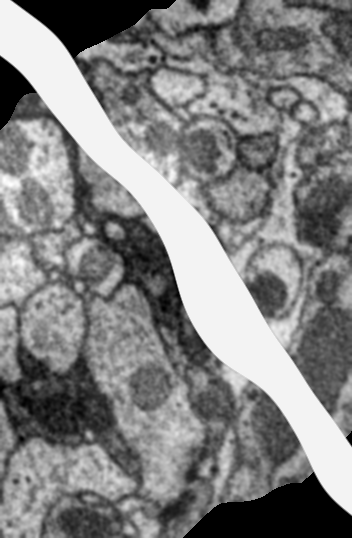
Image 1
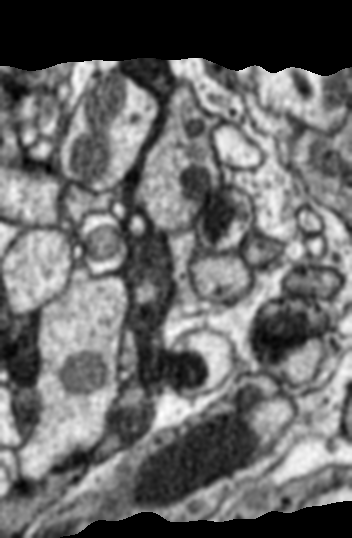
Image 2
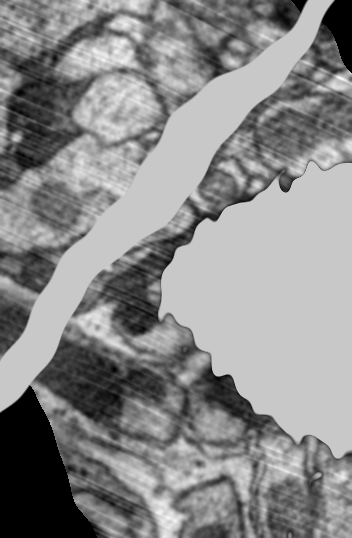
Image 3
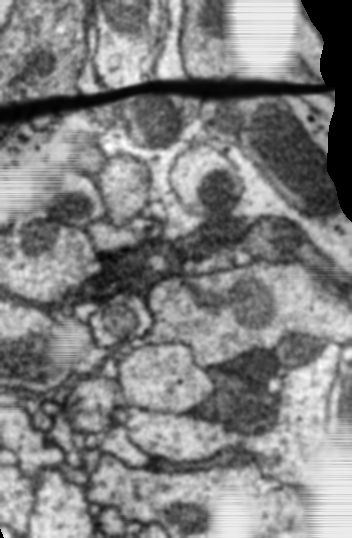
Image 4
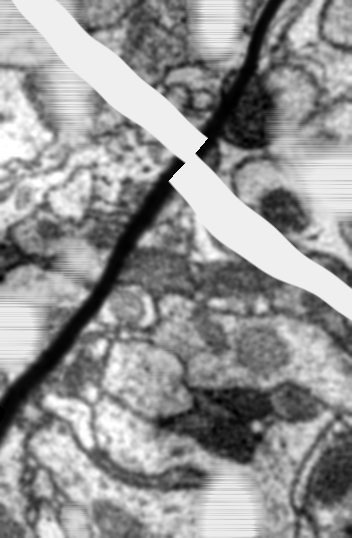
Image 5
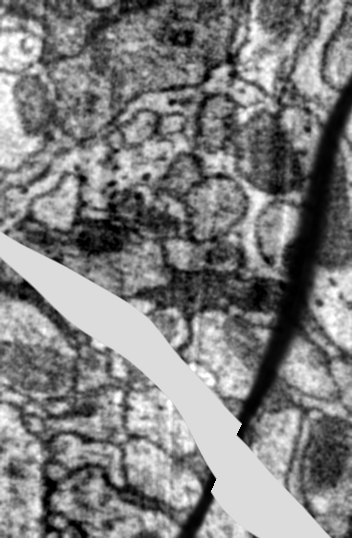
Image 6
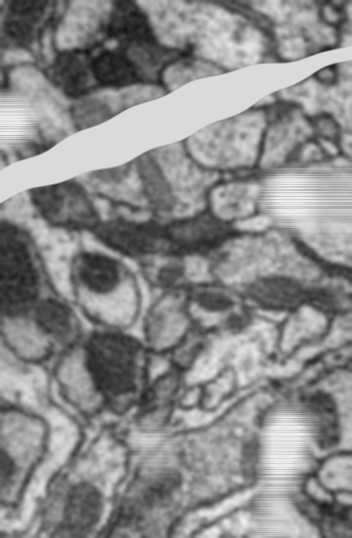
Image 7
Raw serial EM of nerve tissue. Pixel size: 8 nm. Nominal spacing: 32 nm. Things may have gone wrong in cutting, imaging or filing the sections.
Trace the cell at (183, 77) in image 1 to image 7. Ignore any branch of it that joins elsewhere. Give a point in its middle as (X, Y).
(307, 321)

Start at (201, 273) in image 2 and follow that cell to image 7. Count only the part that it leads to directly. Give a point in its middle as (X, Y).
(166, 325)

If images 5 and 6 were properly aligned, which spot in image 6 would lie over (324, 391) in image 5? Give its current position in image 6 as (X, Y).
(298, 381)

